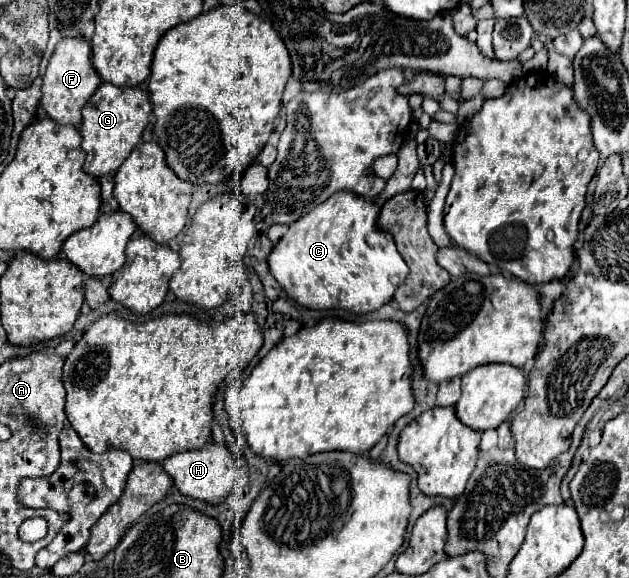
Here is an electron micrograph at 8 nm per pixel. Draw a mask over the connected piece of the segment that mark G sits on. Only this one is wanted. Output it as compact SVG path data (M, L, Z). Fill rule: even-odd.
M103 82L83 108L83 124L79 126L83 138L81 146L87 154L83 170L93 178L117 172L121 162L139 144L141 134L149 122L149 116L151 102L145 92L141 92L139 88L117 88L113 84Z

